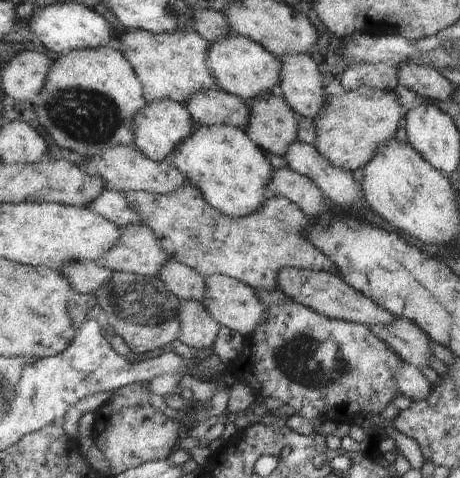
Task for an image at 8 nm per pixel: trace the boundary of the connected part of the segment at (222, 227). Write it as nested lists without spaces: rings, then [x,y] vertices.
[[[185,184],[182,189],[170,194],[152,194],[149,192],[123,192],[134,211],[140,216],[143,226],[152,229],[159,241],[161,249],[168,257],[184,263],[208,278],[210,275],[227,274],[232,278],[250,285],[255,289],[273,290],[278,287],[278,271],[281,268],[301,268],[303,270],[325,270],[338,275],[336,265],[326,255],[304,237],[304,231],[316,221],[311,221],[295,204],[286,197],[275,195],[269,191],[268,198],[262,208],[248,213],[246,216],[230,216],[215,209],[202,192],[191,184]]]

